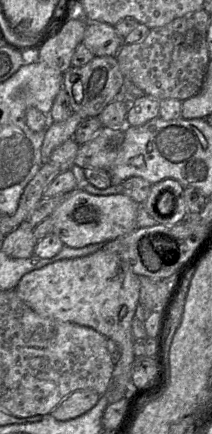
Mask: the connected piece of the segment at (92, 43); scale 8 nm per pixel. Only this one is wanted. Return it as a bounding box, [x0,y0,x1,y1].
[83,22,123,56]

